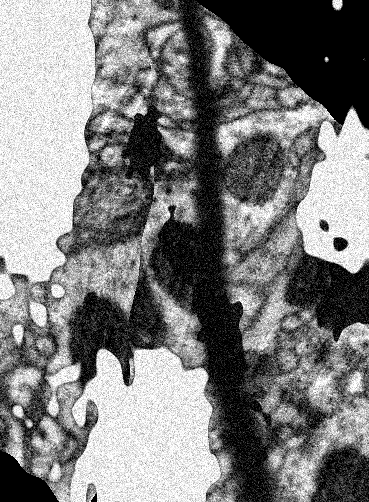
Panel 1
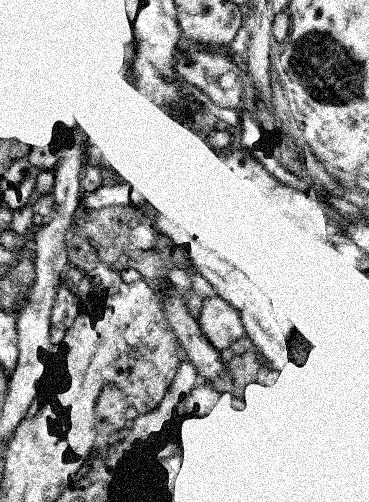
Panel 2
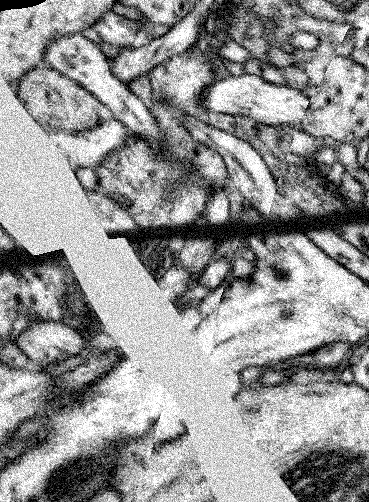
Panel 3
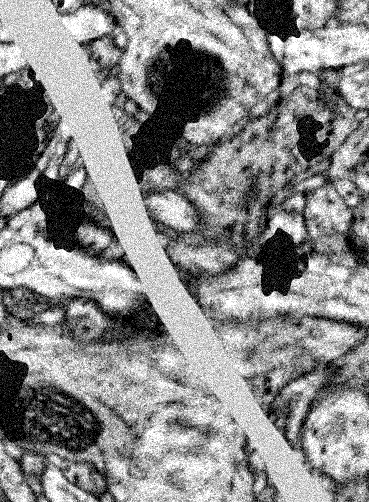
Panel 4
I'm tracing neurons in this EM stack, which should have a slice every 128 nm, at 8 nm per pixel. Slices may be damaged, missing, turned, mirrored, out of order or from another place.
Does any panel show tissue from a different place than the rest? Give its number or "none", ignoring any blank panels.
1

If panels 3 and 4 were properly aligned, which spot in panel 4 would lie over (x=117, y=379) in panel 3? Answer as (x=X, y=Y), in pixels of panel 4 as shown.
(x=230, y=290)

